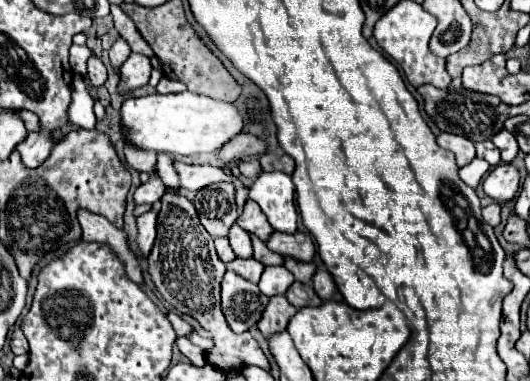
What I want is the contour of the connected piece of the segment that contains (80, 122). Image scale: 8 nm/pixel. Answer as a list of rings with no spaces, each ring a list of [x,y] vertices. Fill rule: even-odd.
[[[73,77],[71,83],[71,105],[67,109],[69,123],[79,129],[95,129],[95,113],[93,113],[93,99],[79,77]]]

